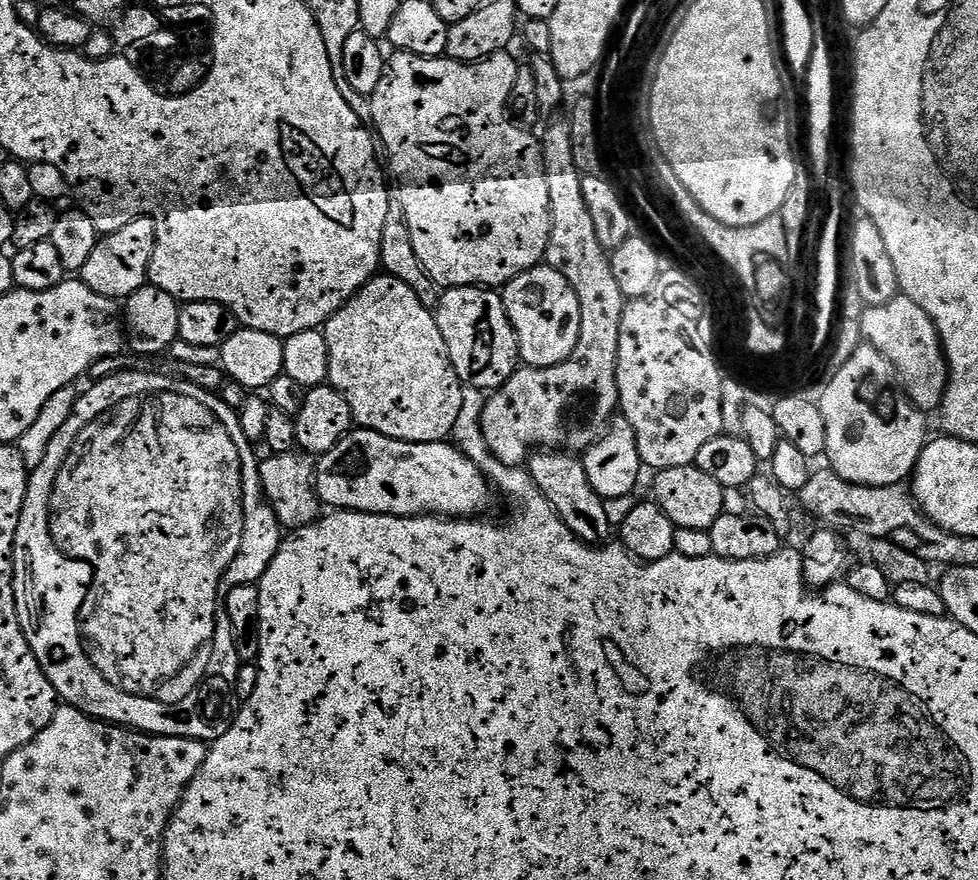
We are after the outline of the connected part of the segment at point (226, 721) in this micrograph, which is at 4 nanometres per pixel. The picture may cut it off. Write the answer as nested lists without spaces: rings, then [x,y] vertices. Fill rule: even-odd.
[[[125,371],[125,372],[122,372],[122,373],[116,373],[116,374],[112,374],[112,375],[110,375],[110,377],[106,377],[106,378],[102,378],[102,379],[101,379],[101,380],[93,380],[93,381],[91,381],[91,383],[89,383],[89,384],[88,384],[88,386],[89,386],[89,388],[88,388],[88,389],[86,389],[86,390],[85,390],[85,388],[84,388],[84,389],[83,389],[83,391],[81,391],[81,392],[80,392],[80,393],[79,393],[79,396],[78,396],[78,398],[77,398],[77,401],[76,401],[76,402],[75,402],[75,403],[74,403],[74,410],[72,410],[72,411],[71,411],[71,413],[70,413],[70,416],[69,416],[69,418],[67,418],[67,419],[66,419],[66,422],[65,422],[65,423],[63,423],[63,425],[62,425],[62,426],[61,426],[61,427],[59,427],[59,429],[58,429],[58,432],[57,432],[57,433],[56,433],[56,434],[54,434],[54,438],[52,438],[52,440],[50,440],[50,444],[49,444],[49,446],[48,446],[48,448],[46,448],[46,454],[44,454],[44,457],[43,457],[43,459],[42,459],[42,462],[41,462],[41,463],[39,463],[39,465],[38,465],[38,468],[37,468],[37,469],[34,469],[34,470],[32,470],[32,471],[29,471],[29,473],[28,473],[28,485],[27,485],[27,486],[26,486],[26,502],[22,502],[22,514],[21,514],[21,515],[20,515],[20,517],[19,517],[19,518],[18,518],[18,534],[14,534],[14,553],[16,553],[16,554],[18,554],[18,555],[17,555],[17,556],[16,556],[16,557],[15,557],[15,560],[14,560],[14,563],[15,563],[15,565],[16,565],[16,577],[14,577],[14,590],[15,590],[15,591],[16,591],[16,609],[17,609],[17,610],[18,610],[18,618],[19,618],[19,619],[20,619],[20,625],[21,625],[21,626],[22,626],[22,630],[23,630],[23,631],[24,631],[24,633],[25,633],[25,634],[26,634],[26,642],[30,642],[30,650],[34,650],[34,658],[38,658],[38,662],[39,662],[39,663],[40,663],[40,665],[41,665],[41,666],[42,666],[42,670],[43,670],[43,671],[44,671],[44,673],[45,673],[45,674],[46,674],[46,678],[50,678],[50,682],[51,682],[51,683],[52,683],[52,685],[53,685],[53,686],[54,686],[54,690],[55,690],[55,691],[56,691],[56,695],[57,695],[57,697],[59,697],[59,699],[60,699],[60,700],[61,700],[61,701],[63,701],[63,703],[65,703],[65,704],[69,704],[69,705],[70,705],[70,706],[74,706],[74,707],[75,707],[75,708],[77,708],[77,709],[78,709],[78,710],[82,710],[82,711],[83,711],[83,712],[85,712],[85,713],[86,713],[86,714],[87,714],[87,716],[92,716],[92,717],[93,717],[93,718],[94,718],[94,719],[95,719],[95,720],[103,720],[103,721],[104,721],[104,723],[105,723],[105,724],[115,724],[115,725],[117,725],[117,726],[119,726],[119,727],[122,727],[122,728],[130,728],[130,729],[132,729],[132,731],[134,731],[134,732],[147,732],[147,733],[148,733],[148,735],[150,735],[150,736],[177,736],[177,737],[178,737],[178,738],[190,738],[190,739],[191,739],[191,740],[202,740],[202,741],[205,741],[205,742],[211,742],[211,741],[213,741],[213,740],[217,740],[217,739],[218,739],[218,738],[222,738],[222,734],[226,734],[226,730],[230,730],[230,726],[231,726],[231,725],[232,725],[232,723],[234,723],[234,721],[235,721],[235,720],[236,720],[236,713],[237,713],[237,711],[238,711],[238,697],[237,697],[237,694],[236,694],[236,683],[237,683],[237,682],[238,682],[238,674],[239,674],[239,673],[240,673],[240,665],[241,665],[241,660],[240,660],[240,658],[239,658],[239,656],[238,656],[238,650],[236,650],[236,649],[235,649],[235,644],[236,644],[236,640],[235,640],[235,636],[234,636],[234,634],[233,634],[233,633],[232,633],[232,626],[231,626],[231,622],[230,622],[230,618],[229,618],[229,617],[228,617],[228,616],[227,616],[227,614],[226,614],[226,612],[225,612],[225,611],[224,611],[224,610],[220,610],[220,611],[218,611],[218,614],[217,614],[217,616],[216,616],[216,599],[218,599],[218,601],[219,601],[219,600],[220,600],[220,599],[221,599],[221,596],[222,596],[222,589],[221,589],[221,590],[220,590],[220,583],[222,583],[222,582],[223,582],[223,580],[224,580],[224,584],[225,584],[225,586],[224,586],[224,588],[225,588],[225,589],[228,589],[228,590],[229,590],[229,589],[232,589],[232,588],[234,588],[234,587],[238,587],[238,586],[242,586],[242,585],[243,585],[243,584],[253,584],[253,585],[255,585],[255,584],[256,584],[256,583],[257,583],[257,582],[258,582],[258,581],[259,581],[259,580],[260,580],[260,579],[262,579],[262,577],[263,577],[263,576],[264,576],[264,568],[263,568],[263,567],[260,567],[260,566],[258,566],[258,568],[232,568],[232,569],[230,569],[230,570],[229,570],[229,572],[228,572],[228,567],[230,567],[230,566],[231,566],[231,564],[232,564],[232,563],[234,563],[234,562],[235,562],[235,560],[236,560],[236,555],[238,555],[238,554],[239,554],[239,552],[240,552],[240,547],[242,547],[242,546],[243,546],[243,544],[244,544],[244,448],[245,448],[245,449],[246,449],[246,446],[245,446],[245,445],[247,445],[247,444],[248,444],[248,439],[247,439],[247,438],[246,438],[246,433],[245,433],[245,432],[243,432],[243,431],[242,431],[242,422],[241,422],[241,421],[240,421],[240,413],[239,413],[239,412],[235,412],[235,411],[234,411],[234,409],[233,409],[233,408],[231,408],[231,407],[230,407],[230,406],[226,406],[226,402],[225,402],[225,401],[224,401],[224,397],[223,397],[223,395],[220,395],[220,394],[217,394],[217,393],[215,393],[215,392],[211,392],[211,391],[210,391],[210,390],[204,390],[204,389],[199,389],[199,388],[198,388],[198,386],[194,386],[194,385],[192,385],[192,384],[191,384],[191,383],[190,383],[190,382],[188,382],[188,381],[182,381],[182,380],[175,380],[175,379],[172,379],[172,377],[170,377],[170,376],[160,376],[160,375],[159,375],[159,373],[158,373],[158,372],[156,372],[156,373],[146,373],[146,372],[144,372],[144,371]],[[203,680],[204,680],[204,685],[202,685],[202,686],[201,686],[201,688],[200,688],[200,697],[198,697],[198,698],[197,698],[197,700],[196,700],[196,701],[194,701],[194,702],[193,702],[193,704],[191,704],[191,702],[190,702],[190,701],[188,701],[188,700],[184,700],[184,699],[186,699],[186,698],[187,698],[187,696],[192,696],[192,695],[194,695],[194,694],[195,694],[195,692],[196,692],[196,687],[198,687],[198,686],[199,686],[199,684],[200,684],[200,683],[202,683],[202,682],[203,682]]]

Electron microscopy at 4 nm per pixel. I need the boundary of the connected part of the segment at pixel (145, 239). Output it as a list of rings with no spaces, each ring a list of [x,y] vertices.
[[[140,216],[118,230],[101,235],[94,246],[94,254],[78,273],[90,290],[120,302],[134,295],[139,288],[149,283],[148,267],[154,258],[156,245],[156,222],[151,216]]]

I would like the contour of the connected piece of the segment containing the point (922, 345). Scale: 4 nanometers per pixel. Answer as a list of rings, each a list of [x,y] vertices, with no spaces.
[[[898,294],[882,306],[865,307],[861,318],[863,339],[892,363],[908,399],[925,414],[939,409],[948,388],[948,360],[932,317],[919,300],[913,300],[908,294]]]

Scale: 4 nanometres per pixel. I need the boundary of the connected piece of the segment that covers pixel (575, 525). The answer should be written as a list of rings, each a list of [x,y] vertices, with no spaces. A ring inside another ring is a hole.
[[[540,450],[527,461],[526,471],[536,483],[536,489],[550,502],[550,506],[554,506],[558,518],[566,522],[566,526],[583,544],[604,546],[613,539],[614,527],[606,518],[605,500],[597,494],[594,486],[590,486],[583,459],[563,450]]]

